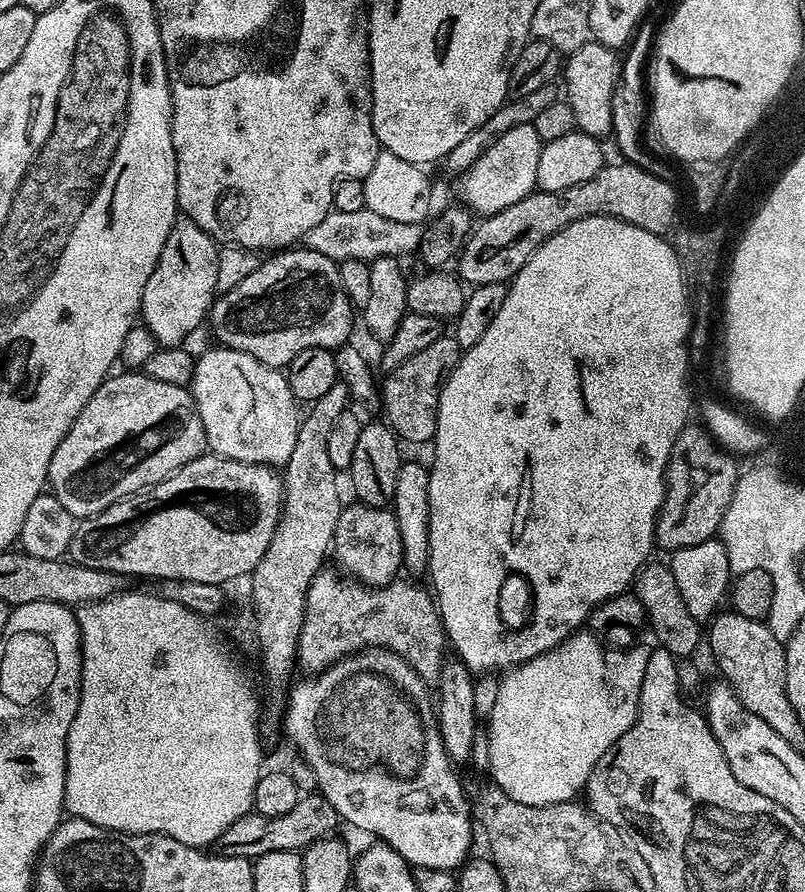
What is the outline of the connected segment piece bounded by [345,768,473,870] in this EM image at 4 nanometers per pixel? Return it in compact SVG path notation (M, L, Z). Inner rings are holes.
M448 768L444 771L444 788L432 788L432 792L436 792L436 804L432 804L432 816L424 816L424 820L420 820L420 816L408 816L408 812L347 812L345 816L352 816L354 826L372 832L398 850L409 865L456 870L469 859L468 847L472 844L470 800L462 791L462 784L460 788L461 782L459 775L448 776ZM440 800L444 800L444 804L440 804Z

